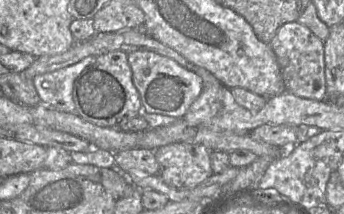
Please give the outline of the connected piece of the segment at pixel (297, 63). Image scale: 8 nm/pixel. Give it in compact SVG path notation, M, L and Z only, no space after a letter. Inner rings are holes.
M297 21L285 23L276 31L270 46L280 66L287 92L316 101L327 98L324 42L309 28Z

